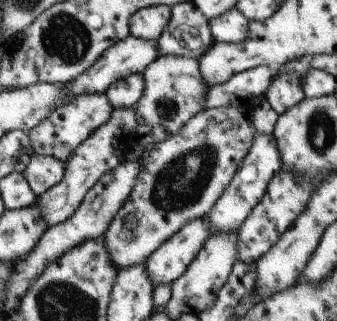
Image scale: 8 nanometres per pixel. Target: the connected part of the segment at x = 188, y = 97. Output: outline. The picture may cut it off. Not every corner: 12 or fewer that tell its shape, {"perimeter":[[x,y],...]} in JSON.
{"perimeter":[[159,55],[135,106],[149,149],[204,109],[199,59]]}

